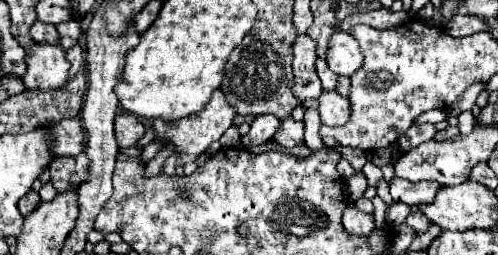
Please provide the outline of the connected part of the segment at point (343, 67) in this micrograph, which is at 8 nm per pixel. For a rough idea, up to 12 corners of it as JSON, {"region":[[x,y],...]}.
{"region":[[333,33],[327,65],[351,77],[363,57],[349,33]]}

